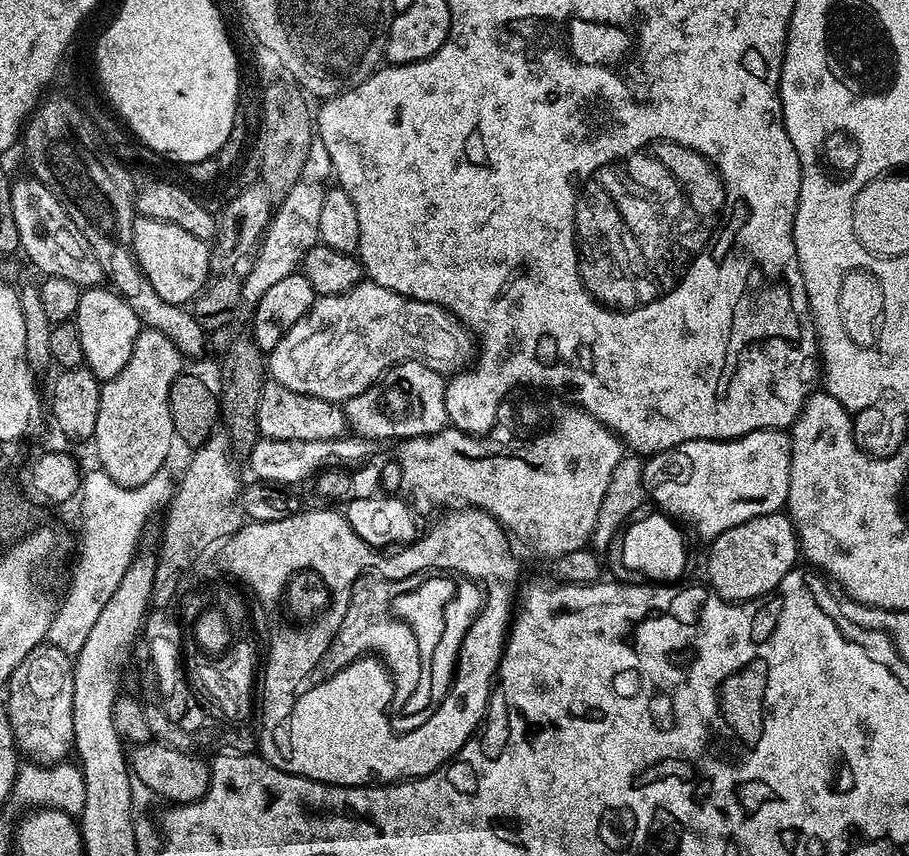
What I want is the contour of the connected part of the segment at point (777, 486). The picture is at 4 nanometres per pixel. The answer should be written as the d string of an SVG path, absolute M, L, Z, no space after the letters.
M762 426L757 432L737 435L735 440L691 440L667 452L648 456L643 465L644 487L659 511L681 521L689 520L697 534L711 542L750 518L779 512L787 505L791 458L792 437L776 426Z

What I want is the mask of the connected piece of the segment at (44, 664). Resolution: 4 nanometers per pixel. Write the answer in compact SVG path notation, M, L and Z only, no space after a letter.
M50 643L39 644L18 666L13 670L12 677L8 679L8 721L16 739L16 747L21 753L28 755L27 759L39 762L41 765L59 764L65 759L67 752L73 751L74 745L74 678L72 677L73 657L68 656L58 646Z

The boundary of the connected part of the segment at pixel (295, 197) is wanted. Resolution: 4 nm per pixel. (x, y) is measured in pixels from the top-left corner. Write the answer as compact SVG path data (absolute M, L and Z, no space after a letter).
M299 182L293 185L275 205L274 215L268 221L267 229L255 253L252 269L242 276L242 301L254 306L270 290L270 286L286 278L301 267L304 255L320 243L318 218L322 214L322 198L325 189L319 183Z

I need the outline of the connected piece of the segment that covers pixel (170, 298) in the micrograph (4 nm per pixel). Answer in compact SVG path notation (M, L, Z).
M137 215L132 224L132 253L146 278L150 278L150 286L171 304L187 305L204 289L210 279L209 251L205 241L194 238L194 234L182 230L182 226L174 226L174 222Z

